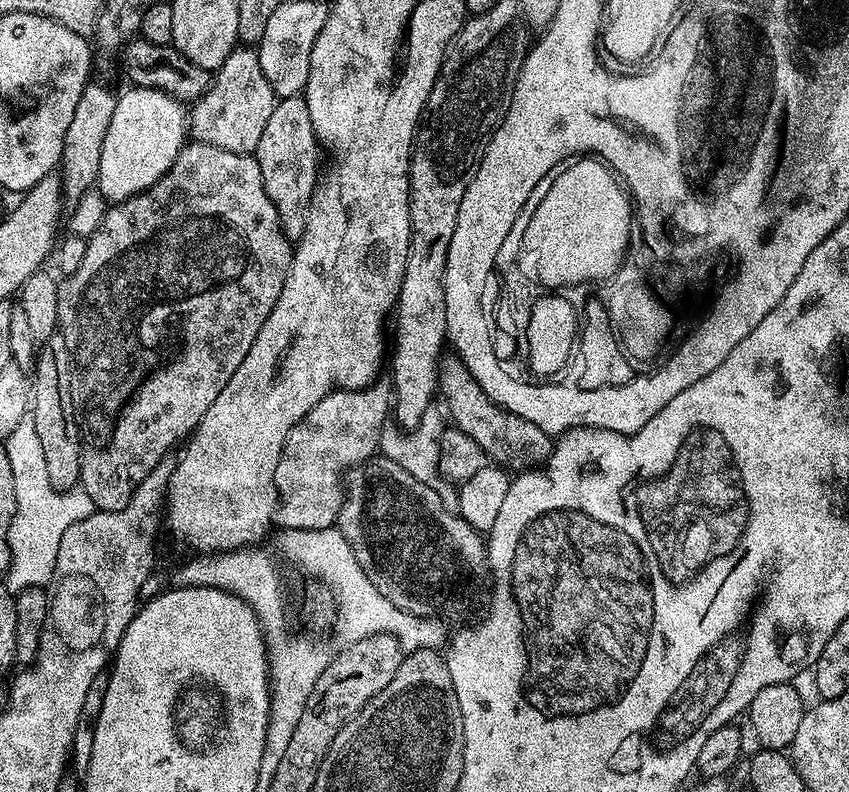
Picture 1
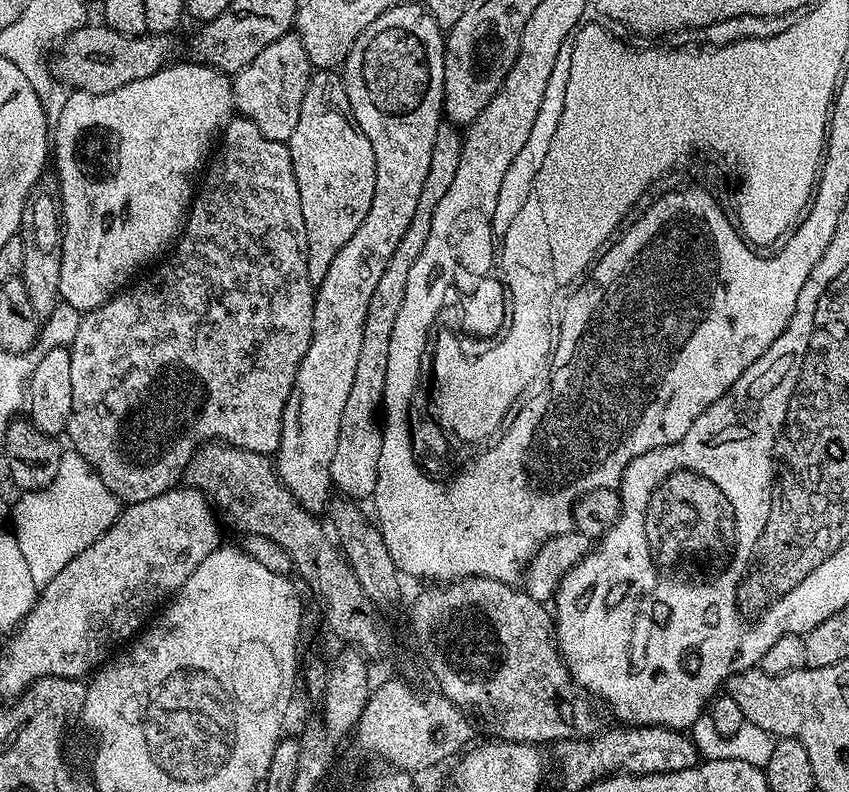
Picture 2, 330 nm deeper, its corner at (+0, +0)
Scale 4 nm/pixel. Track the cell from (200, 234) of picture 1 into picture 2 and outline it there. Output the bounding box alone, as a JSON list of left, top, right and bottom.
[66,115,316,505]

